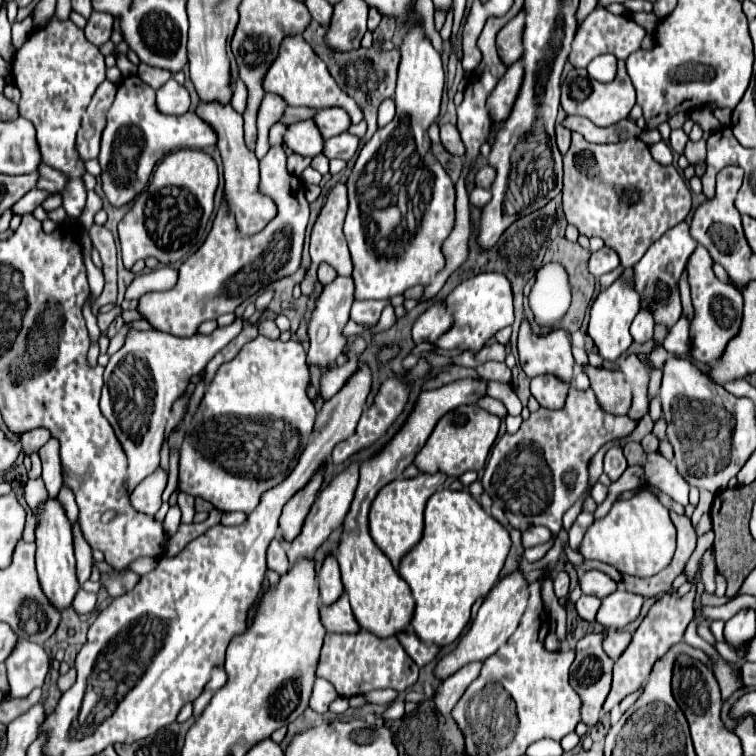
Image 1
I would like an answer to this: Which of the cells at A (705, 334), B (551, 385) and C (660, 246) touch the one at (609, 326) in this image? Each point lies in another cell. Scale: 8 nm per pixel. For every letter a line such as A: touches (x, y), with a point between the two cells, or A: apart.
A: apart
B: apart
C: touches (635, 288)

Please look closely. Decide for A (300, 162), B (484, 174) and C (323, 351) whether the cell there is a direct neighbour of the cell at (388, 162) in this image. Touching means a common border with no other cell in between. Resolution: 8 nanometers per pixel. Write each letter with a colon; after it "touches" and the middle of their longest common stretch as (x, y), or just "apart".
A: apart
B: apart
C: touches (354, 287)

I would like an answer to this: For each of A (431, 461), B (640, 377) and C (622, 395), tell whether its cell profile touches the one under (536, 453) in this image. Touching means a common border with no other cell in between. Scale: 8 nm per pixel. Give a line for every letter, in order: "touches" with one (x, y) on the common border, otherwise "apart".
A: touches (487, 456)
B: touches (631, 418)
C: touches (604, 406)

